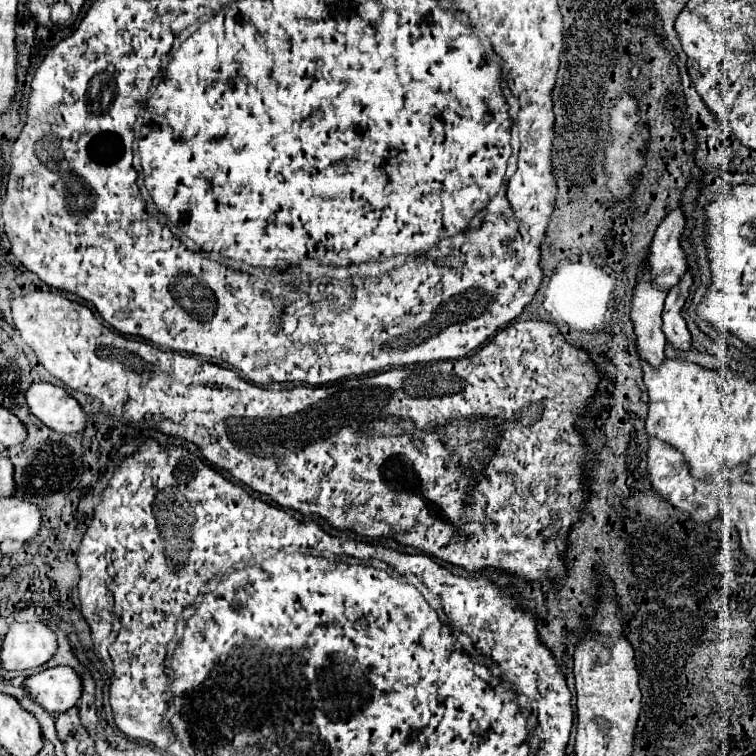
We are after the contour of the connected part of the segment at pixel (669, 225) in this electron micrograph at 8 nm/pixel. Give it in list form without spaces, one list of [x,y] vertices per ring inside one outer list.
[[[674,209],[664,217],[664,221],[658,225],[648,253],[648,275],[652,283],[660,291],[670,291],[676,287],[682,279],[682,273],[686,271],[686,259],[684,251],[678,243],[684,229],[684,215],[680,209]]]

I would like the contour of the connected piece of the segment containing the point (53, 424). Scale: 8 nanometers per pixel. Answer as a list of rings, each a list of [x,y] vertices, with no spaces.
[[[32,383],[26,391],[26,403],[30,413],[56,433],[74,435],[86,427],[86,415],[80,403],[62,387],[52,383]]]

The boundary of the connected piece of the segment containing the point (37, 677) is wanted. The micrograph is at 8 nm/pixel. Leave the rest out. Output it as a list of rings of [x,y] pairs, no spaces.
[[[52,667],[26,677],[26,693],[48,713],[62,713],[76,705],[82,693],[80,677],[70,667]]]

